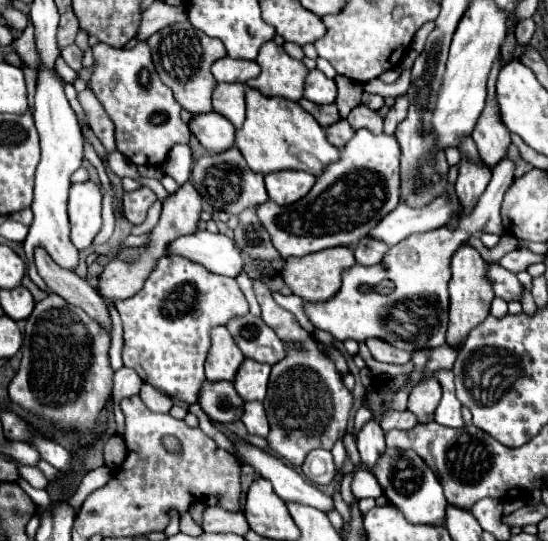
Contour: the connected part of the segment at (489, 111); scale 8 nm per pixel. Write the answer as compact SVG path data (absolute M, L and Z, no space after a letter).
M494 65L490 71L486 107L484 107L482 115L478 117L478 123L472 131L472 139L476 141L478 153L482 155L482 159L486 159L486 163L490 163L490 167L494 167L498 163L498 159L502 159L506 155L508 147L512 145L510 131L502 123L498 103L496 103L496 75L498 75L498 71L500 71L500 65Z

